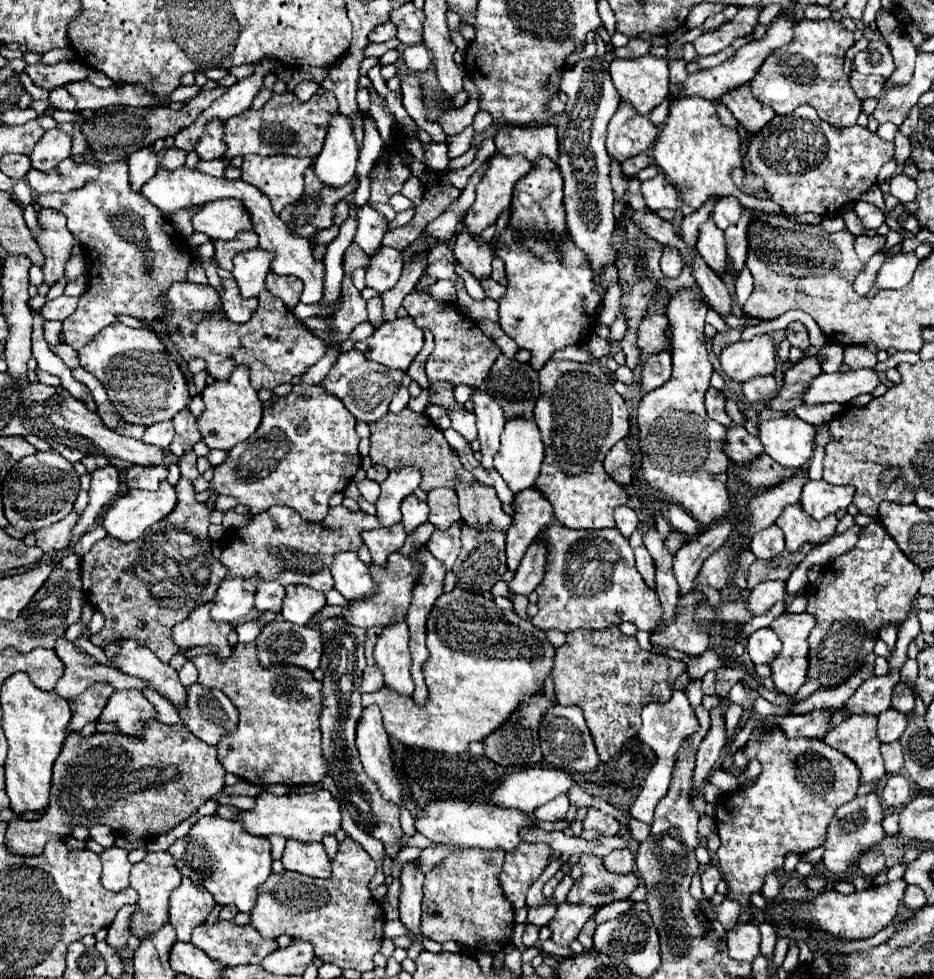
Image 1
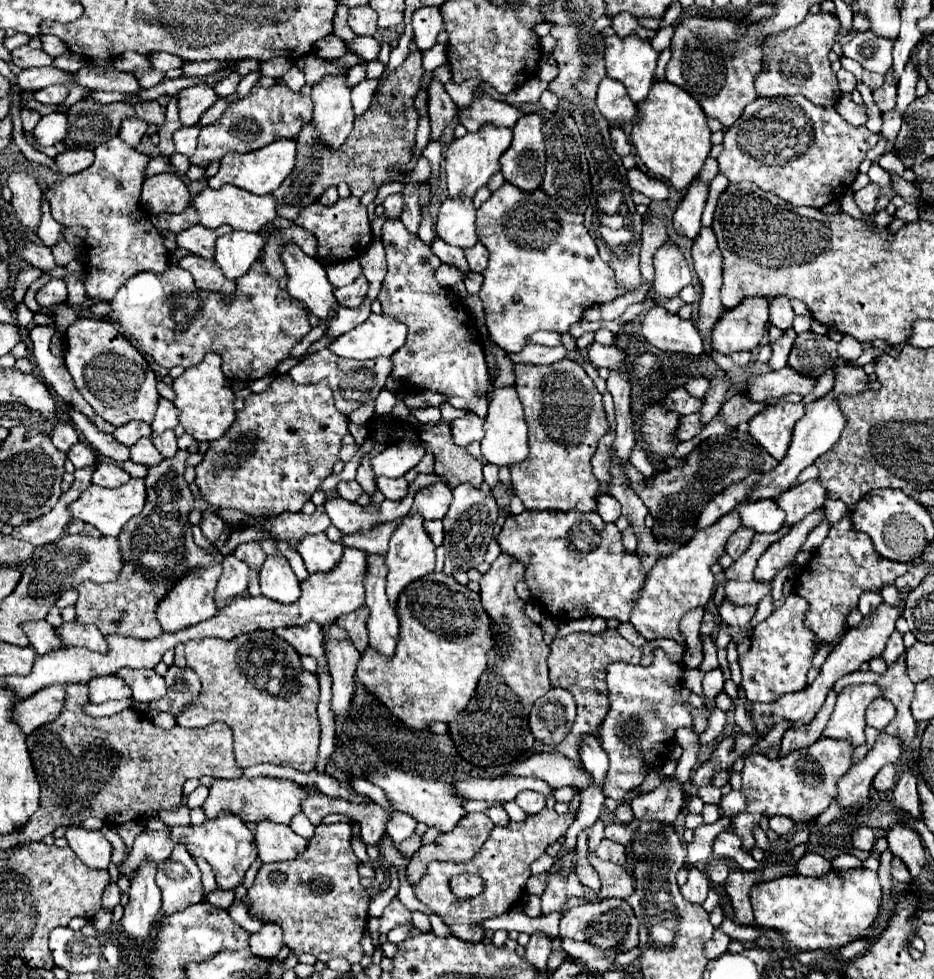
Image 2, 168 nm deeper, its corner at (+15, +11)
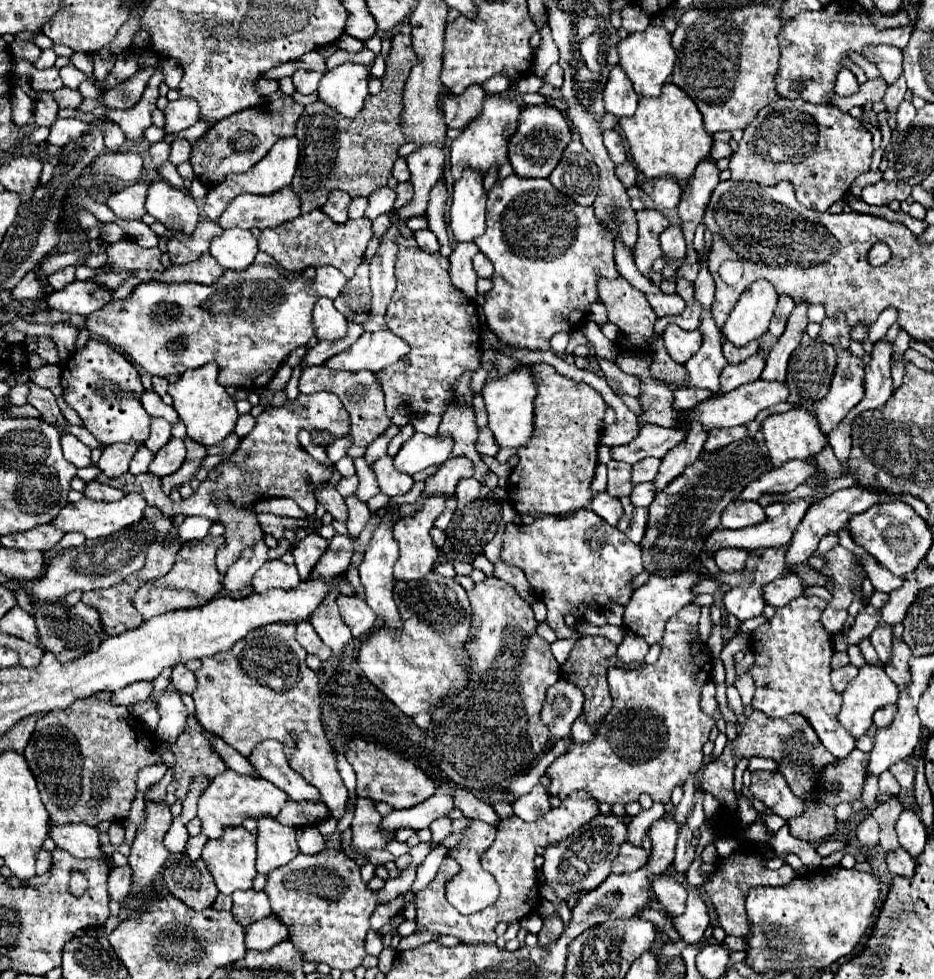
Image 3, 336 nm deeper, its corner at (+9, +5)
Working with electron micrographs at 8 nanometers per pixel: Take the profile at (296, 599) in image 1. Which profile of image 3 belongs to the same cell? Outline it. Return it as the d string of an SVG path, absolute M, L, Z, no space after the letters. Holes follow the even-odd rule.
M268 560L252 578L252 588L256 592L266 592L268 588L290 590L300 584L296 566L284 564L282 560Z

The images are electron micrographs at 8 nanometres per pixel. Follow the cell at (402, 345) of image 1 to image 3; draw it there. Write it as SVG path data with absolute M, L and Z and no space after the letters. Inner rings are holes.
M390 330L368 334L364 332L348 350L332 356L324 362L330 370L346 370L346 372L360 372L370 370L378 372L394 362L398 362L402 356L406 356L410 346L392 334Z

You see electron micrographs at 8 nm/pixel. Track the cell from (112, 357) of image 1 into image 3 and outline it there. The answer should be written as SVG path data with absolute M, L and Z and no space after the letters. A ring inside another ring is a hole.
M88 340L84 350L72 354L62 370L62 388L66 404L80 416L82 426L104 446L116 442L144 444L150 434L150 416L142 408L138 396L144 392L136 368L112 346Z

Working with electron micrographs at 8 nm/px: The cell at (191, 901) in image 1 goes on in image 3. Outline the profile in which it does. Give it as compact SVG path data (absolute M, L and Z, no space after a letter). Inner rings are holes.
M174 854L166 860L164 882L176 898L192 910L206 910L214 904L218 888L202 860L190 860L186 854Z

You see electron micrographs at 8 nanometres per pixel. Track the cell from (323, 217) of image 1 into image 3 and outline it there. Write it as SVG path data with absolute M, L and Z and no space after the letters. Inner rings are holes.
M396 34L386 58L386 72L382 76L382 90L376 96L368 96L358 118L348 120L342 114L334 114L320 98L306 106L302 118L296 122L296 138L300 142L300 164L294 176L294 190L302 200L302 214L322 208L332 190L344 190L352 198L370 196L376 188L384 186L392 176L392 166L398 158L398 146L406 142L400 128L402 92L410 68L416 64L414 50L410 48L410 36Z

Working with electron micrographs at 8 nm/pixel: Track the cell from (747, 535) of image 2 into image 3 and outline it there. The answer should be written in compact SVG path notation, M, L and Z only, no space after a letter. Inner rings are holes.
M724 548L714 554L716 566L720 572L738 572L744 568L744 562L748 558L748 552L744 550L734 550L734 548Z

